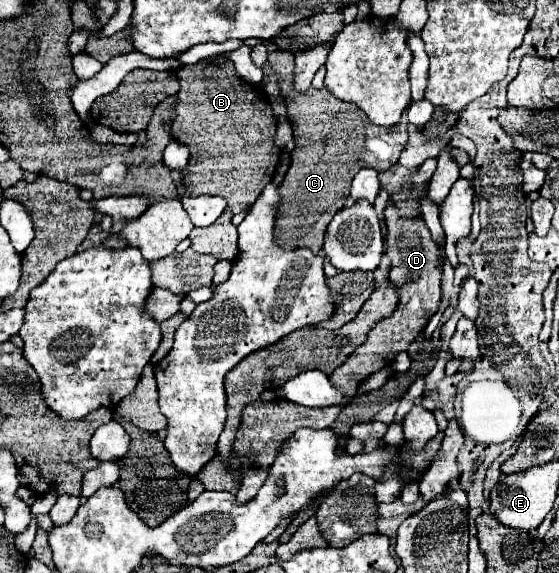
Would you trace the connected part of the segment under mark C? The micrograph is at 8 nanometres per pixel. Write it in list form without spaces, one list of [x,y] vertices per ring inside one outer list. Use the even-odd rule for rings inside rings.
[[[272,51],[268,55],[268,65],[278,73],[280,91],[292,103],[290,123],[296,139],[290,169],[280,185],[282,203],[276,215],[276,241],[280,241],[280,245],[286,249],[310,247],[314,253],[318,253],[322,249],[328,223],[332,221],[334,213],[344,207],[350,195],[350,185],[356,173],[366,167],[388,171],[398,163],[398,157],[408,141],[408,119],[404,113],[404,121],[400,121],[400,125],[378,127],[369,121],[360,107],[346,101],[336,101],[326,87],[320,91],[310,87],[304,93],[294,93],[294,57],[290,53]]]

